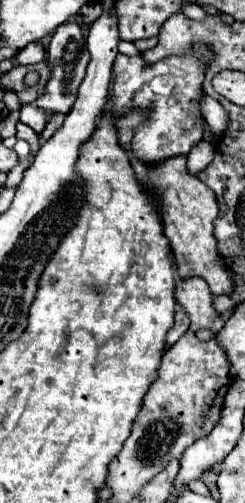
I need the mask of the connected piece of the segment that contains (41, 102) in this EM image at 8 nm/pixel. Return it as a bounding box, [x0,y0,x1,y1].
[21,16,91,134]

